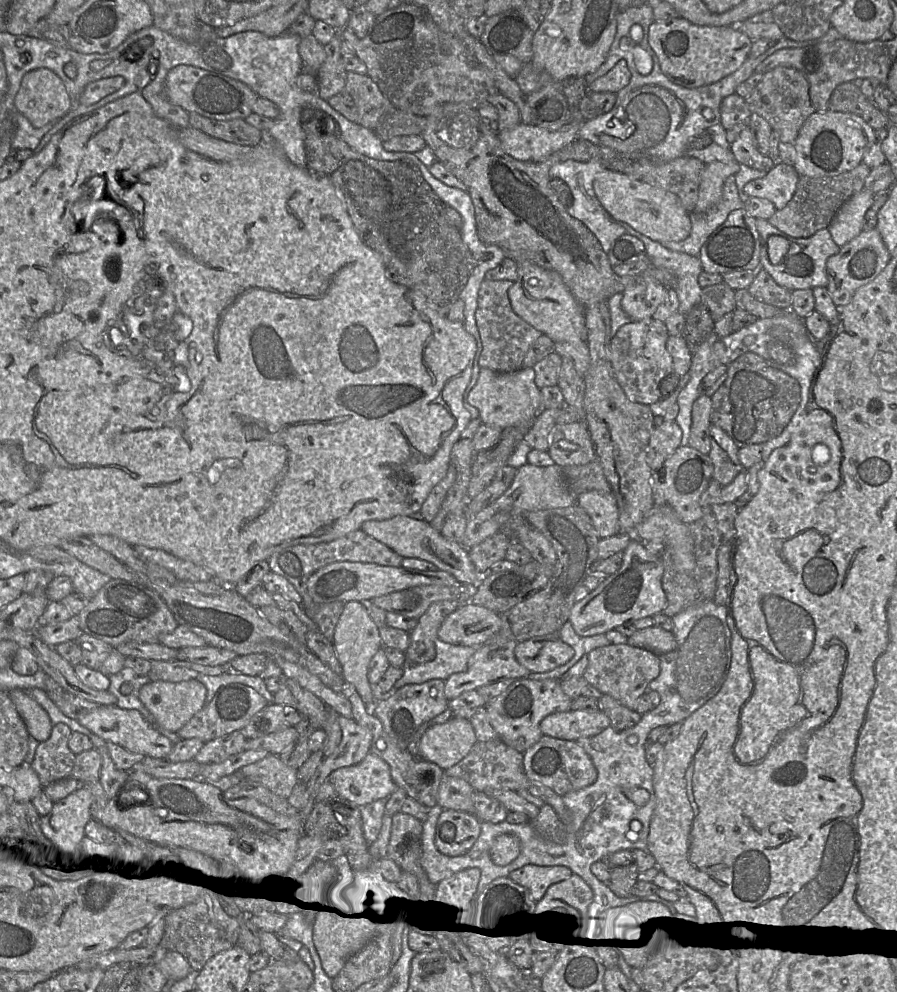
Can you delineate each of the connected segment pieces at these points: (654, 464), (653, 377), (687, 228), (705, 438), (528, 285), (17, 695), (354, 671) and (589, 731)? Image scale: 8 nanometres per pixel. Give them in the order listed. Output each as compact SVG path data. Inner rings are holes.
M663 421L655 426L647 447L646 461L655 471L660 469L676 449L681 446L682 429L676 421Z
M647 318L623 325L612 338L612 367L619 385L629 400L651 405L660 399L661 381L674 372L673 358L666 346L669 335L664 322Z
M611 170L598 173L593 188L599 202L614 220L628 224L654 241L679 242L685 240L691 233L690 213L685 210L680 198L670 191Z
M705 393L701 394L692 406L692 423L688 446L703 454L709 454L711 451L711 409L712 399Z
M531 262L517 265L518 278L508 290L513 311L554 343L586 341L585 308L575 299L561 276Z
M16 688L7 692L22 717L29 735L39 742L47 740L51 735L53 724L45 709L26 690Z
M350 601L345 603L344 610L335 628L333 645L343 668L342 677L347 688L356 691L364 703L372 708L375 699L368 679L369 664L376 652L384 646L377 625L361 602Z
M568 710L546 716L540 723L540 730L542 735L577 741L595 736L609 726L611 720L602 710Z

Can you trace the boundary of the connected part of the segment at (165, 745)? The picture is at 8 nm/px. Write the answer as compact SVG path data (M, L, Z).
M117 705L103 706L86 713L77 720L82 726L103 740L118 744L146 757L166 758L173 748L173 742L159 733L137 710L122 709Z

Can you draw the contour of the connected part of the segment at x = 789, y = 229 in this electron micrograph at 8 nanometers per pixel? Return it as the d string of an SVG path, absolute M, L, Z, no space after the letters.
M860 162L853 169L834 176L800 177L796 191L788 204L767 220L785 234L794 238L808 238L817 231L827 228L840 207L864 187L871 168Z

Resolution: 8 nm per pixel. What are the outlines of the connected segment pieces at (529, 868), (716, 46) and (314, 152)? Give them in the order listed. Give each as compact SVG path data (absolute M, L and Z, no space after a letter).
M525 865L512 871L509 877L516 883L527 887L537 900L546 893L549 886L568 879L573 872L565 866Z
M680 16L654 21L649 27L648 40L663 74L686 88L712 84L732 74L749 57L753 44L753 40L736 26L698 26Z
M304 108L300 121L308 170L316 175L327 176L332 181L359 237L381 256L387 276L393 282L423 294L429 305L446 317L453 304L460 299L460 293L479 261L464 244L460 229L449 222L445 214L446 204L425 180L419 167L411 161L376 160L354 151L343 140L338 123L319 109Z

